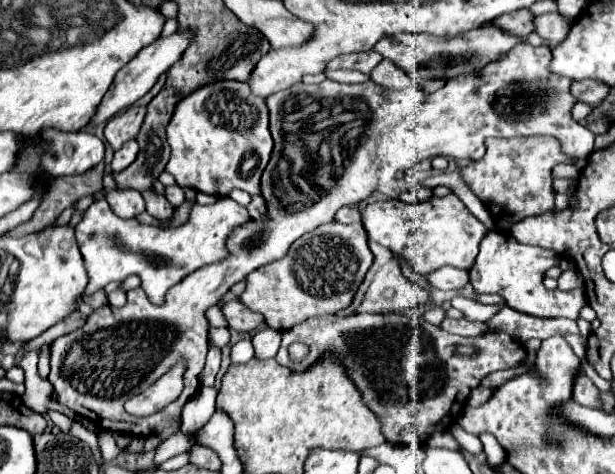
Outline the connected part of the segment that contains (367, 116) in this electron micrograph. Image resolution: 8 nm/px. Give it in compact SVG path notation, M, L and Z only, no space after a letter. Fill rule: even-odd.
M330 79L318 85L298 83L270 95L266 103L270 109L274 151L262 173L266 217L250 219L250 223L236 227L226 239L230 255L186 275L186 279L168 291L164 305L152 305L142 289L134 289L126 293L128 301L124 307L96 309L80 329L58 337L52 343L48 375L58 401L68 405L78 417L86 417L108 431L122 431L136 437L158 433L164 439L176 433L178 427L168 423L182 413L182 405L200 387L198 375L204 369L208 353L208 307L216 305L248 273L282 259L298 237L332 221L340 207L368 199L376 191L380 177L380 165L372 157L378 135L410 115L426 95L416 85L410 93L392 95L390 99L386 89L372 81L346 85ZM176 363L182 363L186 369L182 395L162 411L144 419L128 415L124 403L148 389Z

